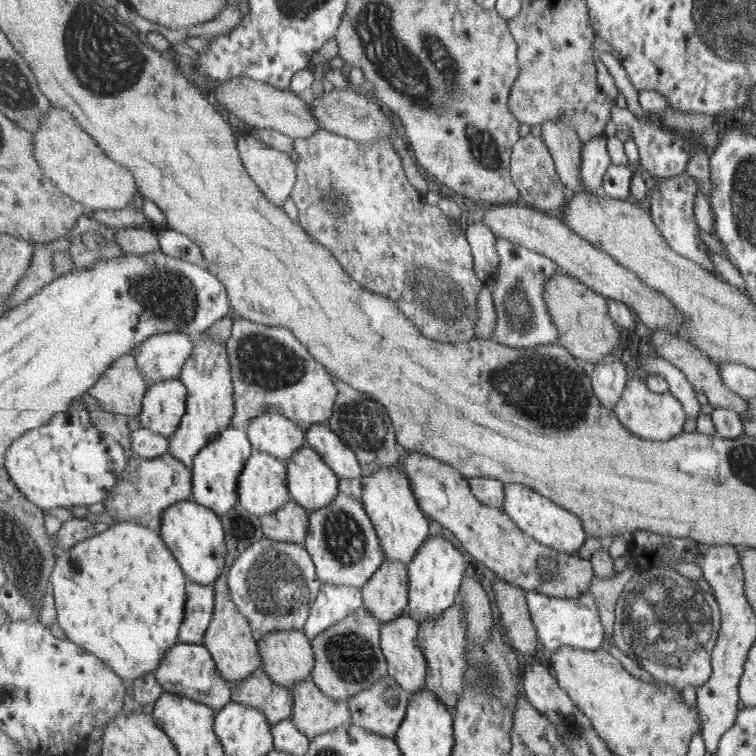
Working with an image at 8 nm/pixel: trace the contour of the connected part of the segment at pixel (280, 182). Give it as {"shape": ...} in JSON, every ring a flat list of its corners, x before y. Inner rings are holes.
{"shape":[[249,134,239,136,238,148,243,164,259,189,271,202,283,206,298,181,297,164,291,156,268,148]]}

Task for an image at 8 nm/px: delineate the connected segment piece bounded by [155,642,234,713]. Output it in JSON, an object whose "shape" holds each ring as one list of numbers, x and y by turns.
{"shape":[[179,642,167,651,155,676,167,693,199,701,214,708,217,713,234,700,231,685,218,670,214,657,204,645]]}

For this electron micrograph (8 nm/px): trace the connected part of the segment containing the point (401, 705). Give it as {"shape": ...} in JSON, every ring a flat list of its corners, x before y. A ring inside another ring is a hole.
{"shape":[[388,675,347,701,355,726,395,739,403,720,407,718,410,697,411,693]]}

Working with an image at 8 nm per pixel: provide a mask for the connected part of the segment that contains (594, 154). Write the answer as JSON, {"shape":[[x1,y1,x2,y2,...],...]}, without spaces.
{"shape":[[597,136,583,146,582,179,586,185,587,194,597,196,603,193,604,176,612,165,608,143,607,136]]}

